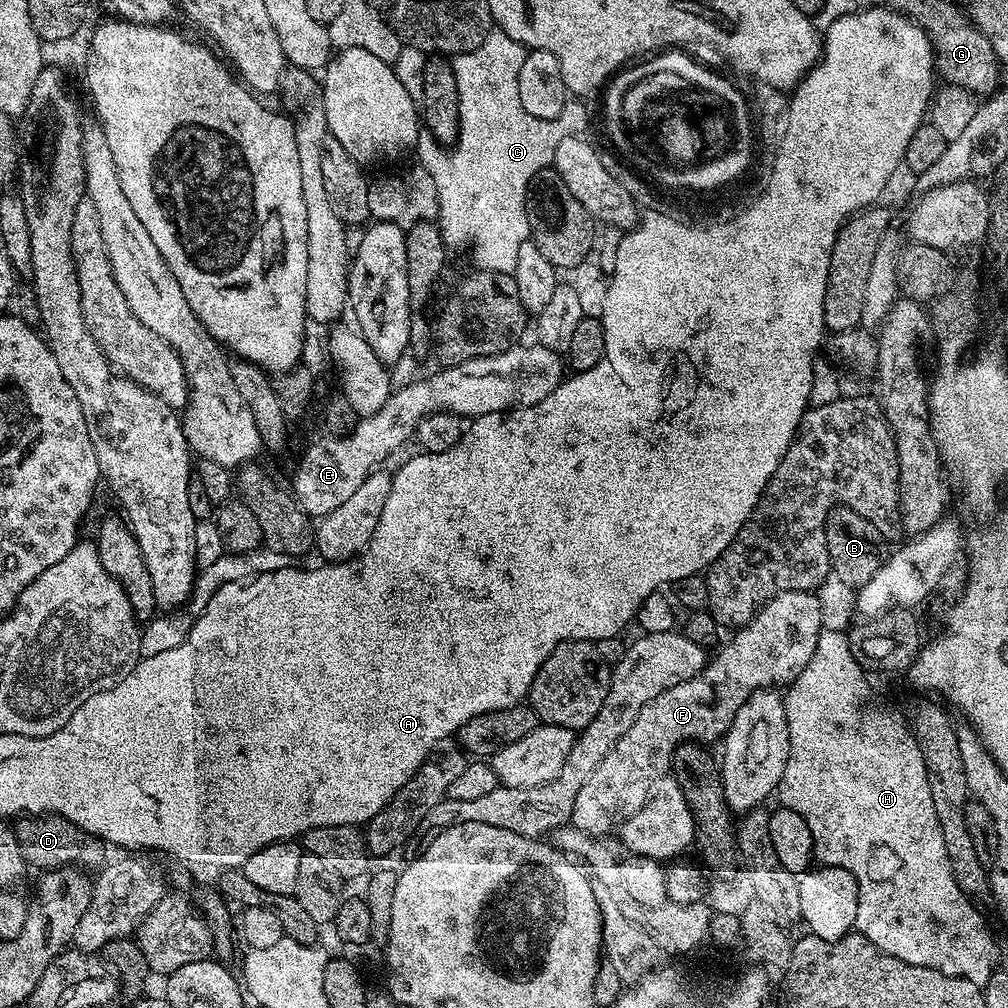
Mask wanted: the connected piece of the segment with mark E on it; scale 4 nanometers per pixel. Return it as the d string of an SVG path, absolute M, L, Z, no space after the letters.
M539 342L531 343L508 346L492 356L469 356L456 362L460 364L452 364L425 380L416 380L405 388L397 387L386 406L382 406L378 414L357 419L356 427L348 436L328 434L324 436L325 440L310 445L290 483L296 506L309 518L323 518L330 510L338 510L338 506L366 482L368 475L383 465L380 463L391 452L398 451L407 440L413 439L416 423L430 414L453 412L461 418L475 418L542 403L546 394L565 379L566 368L561 353L551 352Z

